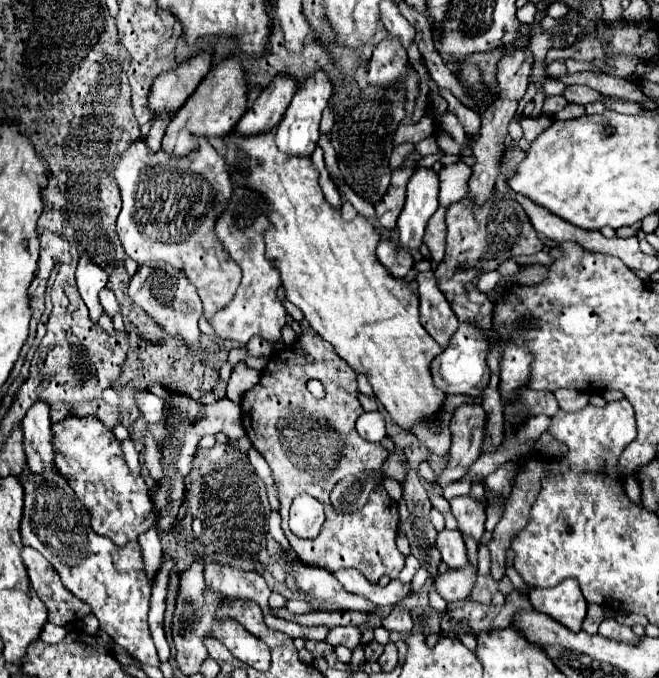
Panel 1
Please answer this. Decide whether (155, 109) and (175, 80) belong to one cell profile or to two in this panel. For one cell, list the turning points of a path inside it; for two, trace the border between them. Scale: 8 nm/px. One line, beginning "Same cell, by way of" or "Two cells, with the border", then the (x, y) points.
Same cell, by way of (159, 94)

